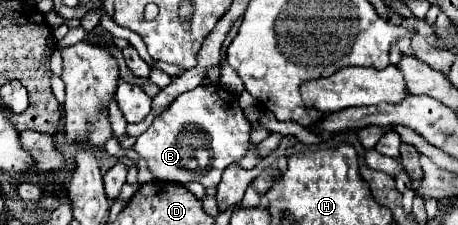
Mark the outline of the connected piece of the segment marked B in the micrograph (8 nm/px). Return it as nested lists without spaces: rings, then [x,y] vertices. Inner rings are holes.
[[[199,85],[177,97],[151,127],[137,137],[135,151],[149,163],[159,181],[187,185],[191,181],[203,187],[217,187],[223,171],[239,163],[249,149],[251,125],[245,119],[237,95],[221,85]]]

